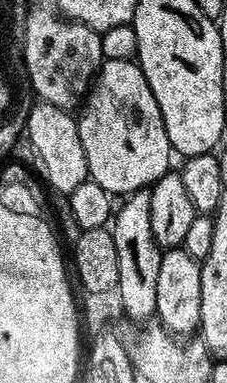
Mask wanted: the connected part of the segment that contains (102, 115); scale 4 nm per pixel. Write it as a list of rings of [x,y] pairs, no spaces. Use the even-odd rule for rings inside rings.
[[[102,60],[93,84],[80,106],[77,130],[83,151],[87,155],[89,177],[111,195],[136,193],[139,189],[152,186],[154,181],[170,172],[171,146],[167,139],[167,127],[163,123],[159,103],[155,103],[155,95],[136,60]]]

